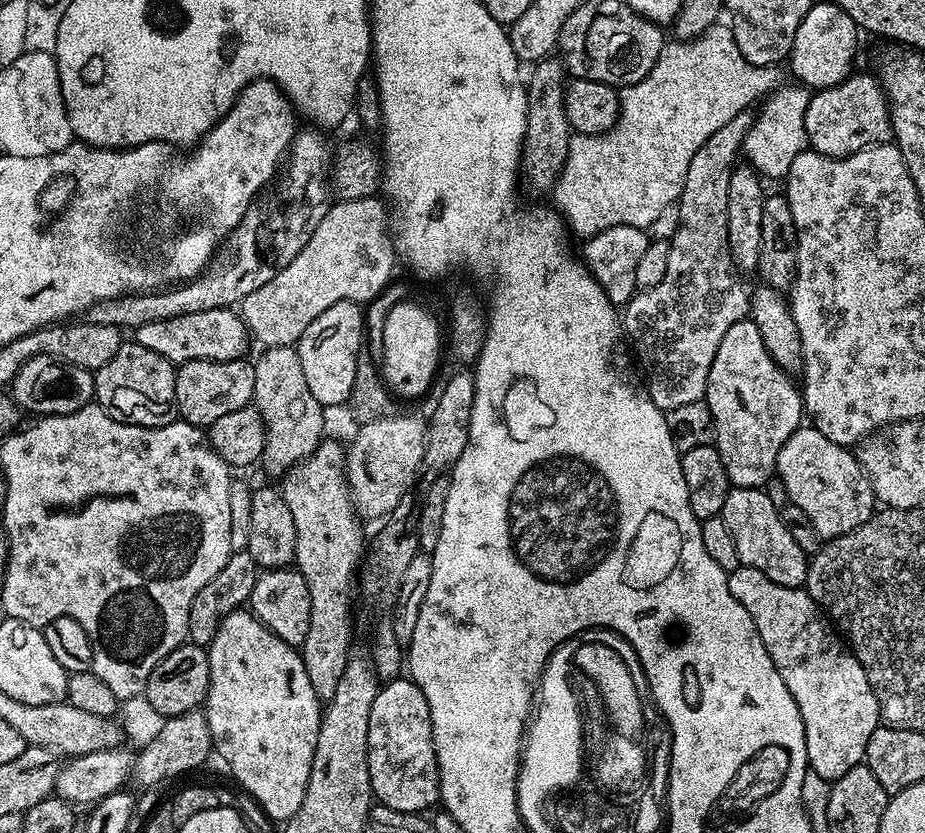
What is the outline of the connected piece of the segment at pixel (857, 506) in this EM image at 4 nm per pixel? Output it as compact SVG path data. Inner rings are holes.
M801 426L786 440L778 454L776 476L784 483L784 492L791 503L802 506L810 517L821 541L827 542L842 534L850 534L865 524L878 508L876 494L863 464L843 444L830 442L826 434L811 426Z

